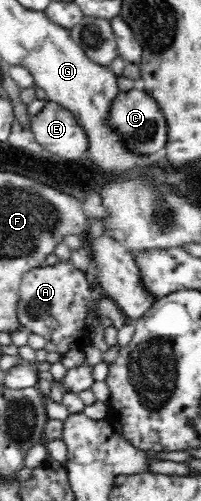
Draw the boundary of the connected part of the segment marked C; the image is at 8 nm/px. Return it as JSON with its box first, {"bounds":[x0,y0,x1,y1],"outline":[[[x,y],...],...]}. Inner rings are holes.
{"bounds":[106,91,168,157],"outline":[[[120,91],[110,103],[107,112],[106,125],[112,132],[117,133],[122,140],[122,146],[134,154],[134,157],[148,157],[166,147],[168,142],[168,123],[157,102],[147,91]]]}

